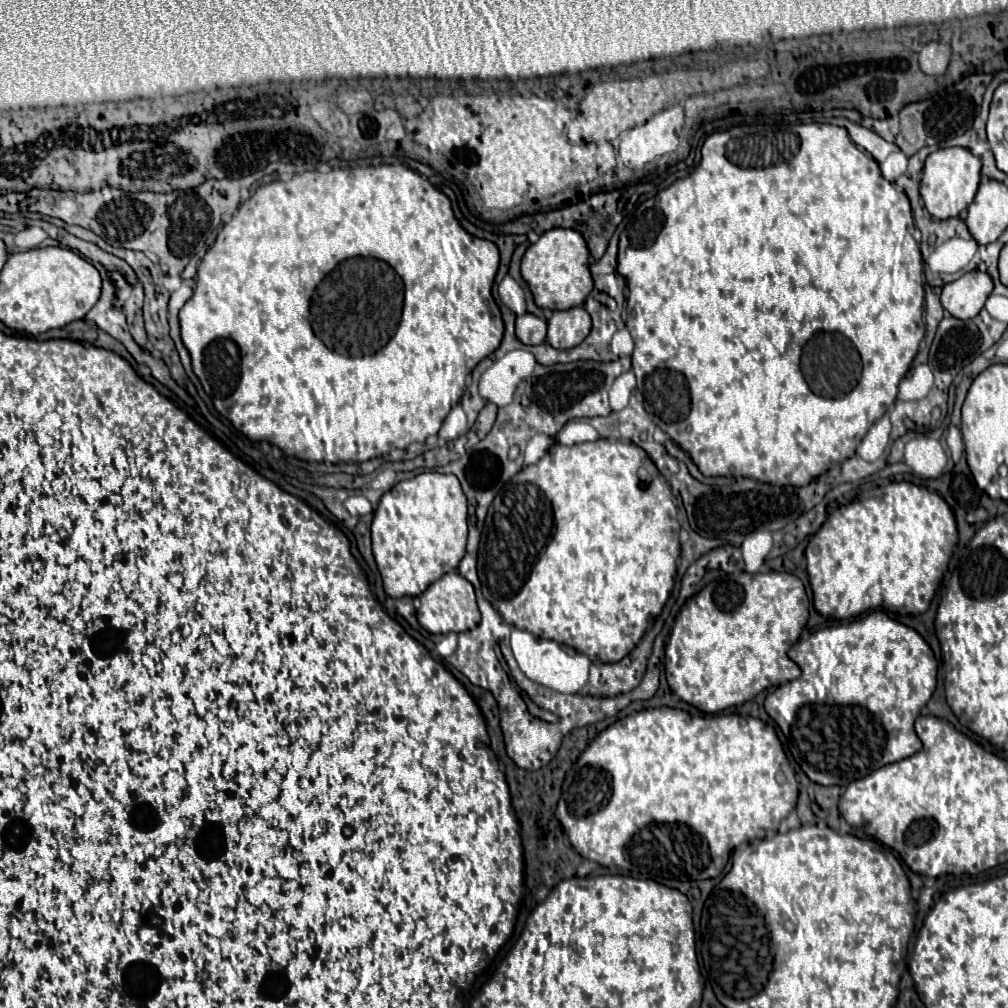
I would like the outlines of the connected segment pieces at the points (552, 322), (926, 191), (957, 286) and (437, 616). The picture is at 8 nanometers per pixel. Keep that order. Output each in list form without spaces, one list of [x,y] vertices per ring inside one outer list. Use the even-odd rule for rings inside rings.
[[[582,306],[556,310],[548,320],[546,342],[554,348],[574,348],[590,332],[590,314]]]
[[[952,146],[932,152],[924,162],[920,180],[920,196],[924,200],[926,210],[938,220],[956,218],[974,200],[974,194],[980,184],[980,168],[982,168],[980,158],[974,156],[968,148]]]
[[[972,270],[960,276],[958,280],[944,284],[940,302],[954,318],[968,320],[982,310],[990,292],[992,292],[992,278],[986,272]]]
[[[448,572],[434,584],[430,584],[420,594],[420,608],[418,608],[418,622],[432,634],[448,634],[448,632],[466,632],[478,626],[480,612],[476,606],[476,596],[472,584],[462,578],[458,572]]]

